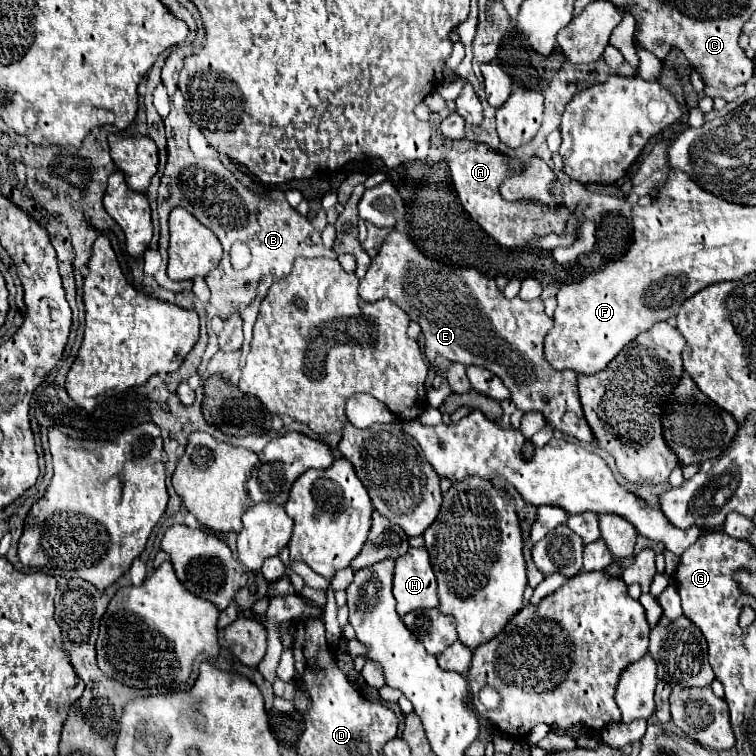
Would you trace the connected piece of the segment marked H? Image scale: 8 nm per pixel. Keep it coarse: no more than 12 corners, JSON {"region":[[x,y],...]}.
{"region":[[424,547],[396,559],[392,593],[400,617],[438,607]]}

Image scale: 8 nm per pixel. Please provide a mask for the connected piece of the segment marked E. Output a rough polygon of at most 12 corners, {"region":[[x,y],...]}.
{"region":[[384,239],[360,297],[422,327],[422,351],[484,367],[522,413],[594,441],[576,373],[544,357],[542,299]]}

